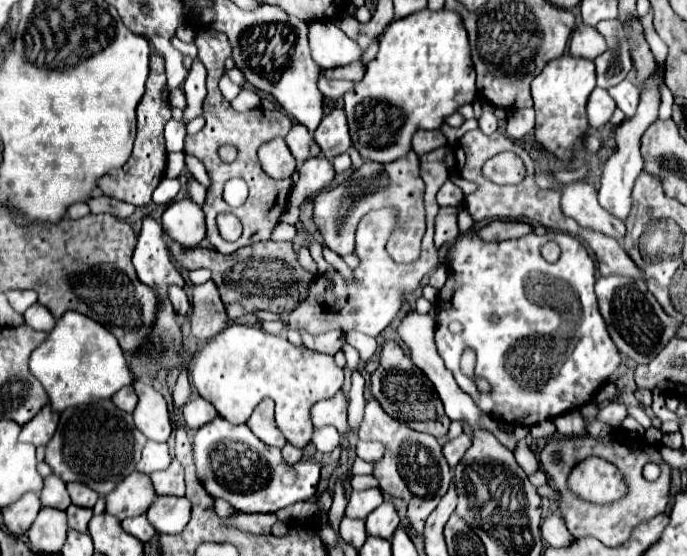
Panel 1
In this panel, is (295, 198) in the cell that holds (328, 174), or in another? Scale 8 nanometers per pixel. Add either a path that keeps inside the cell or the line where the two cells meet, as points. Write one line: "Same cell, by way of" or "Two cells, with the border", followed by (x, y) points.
Same cell, by way of (308, 183)

